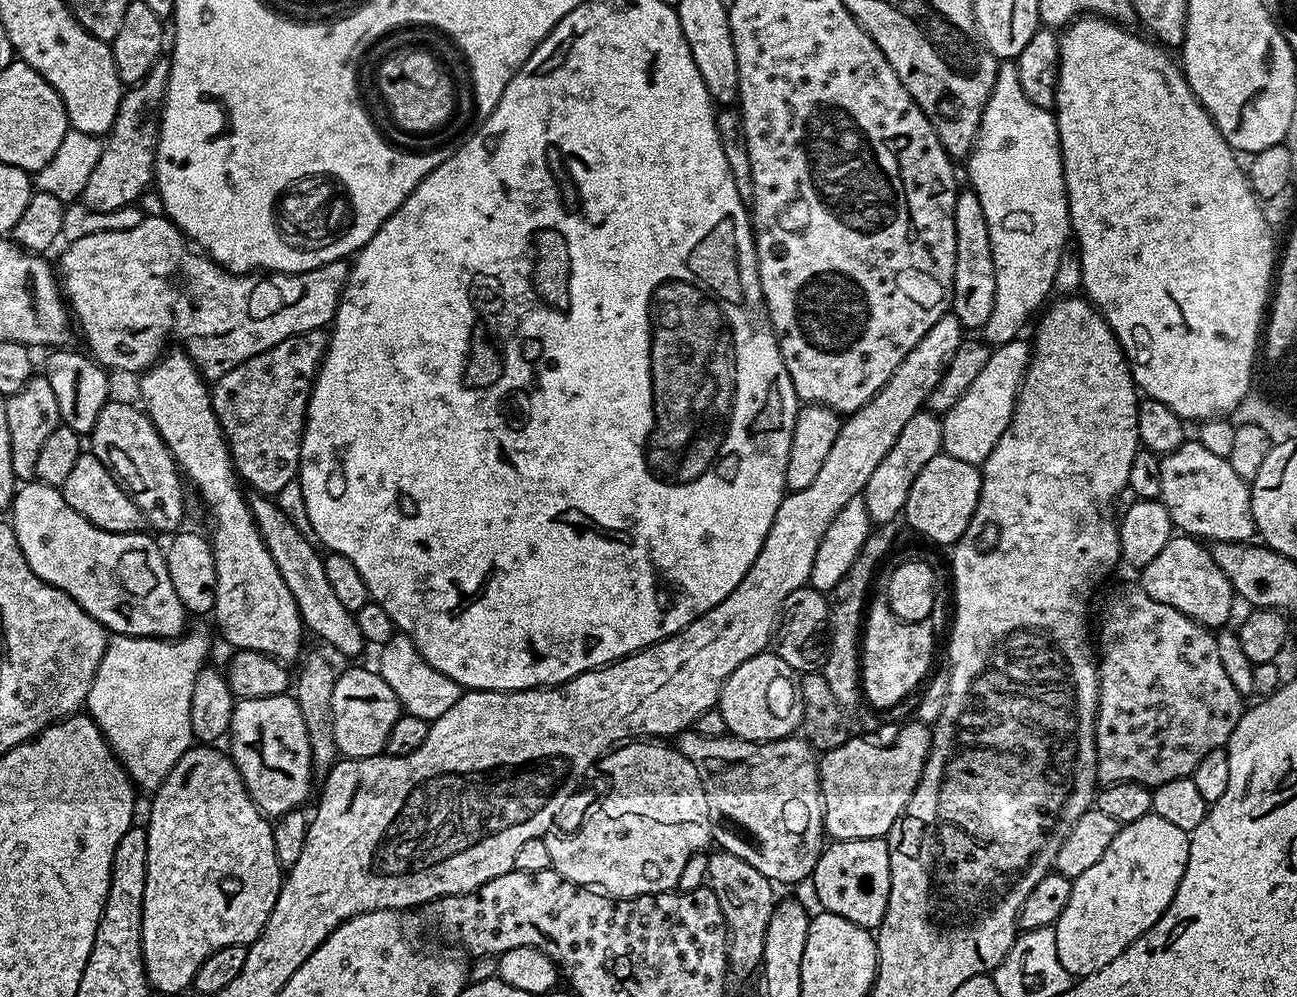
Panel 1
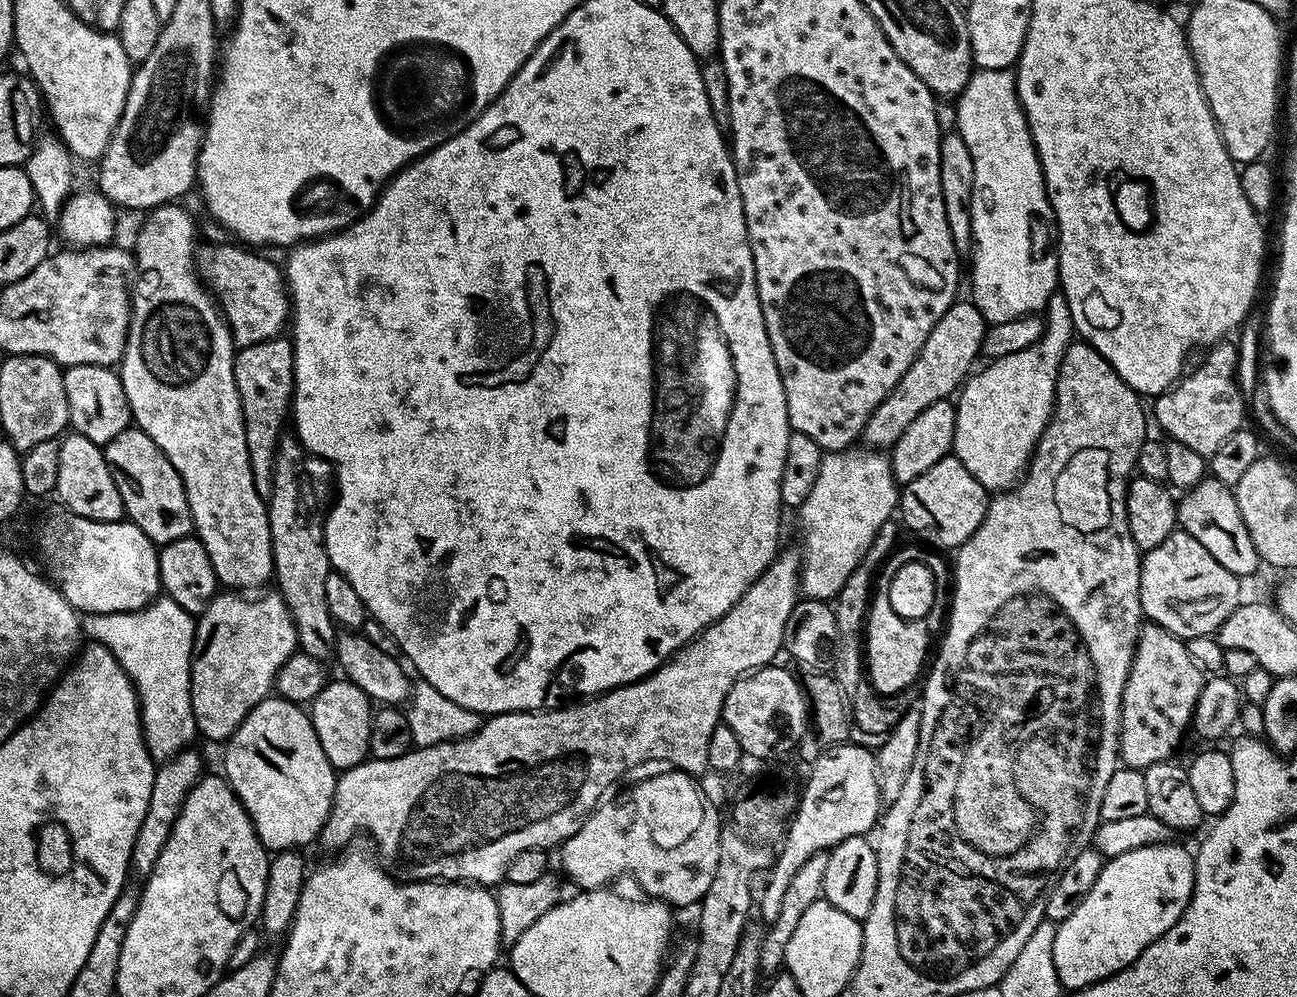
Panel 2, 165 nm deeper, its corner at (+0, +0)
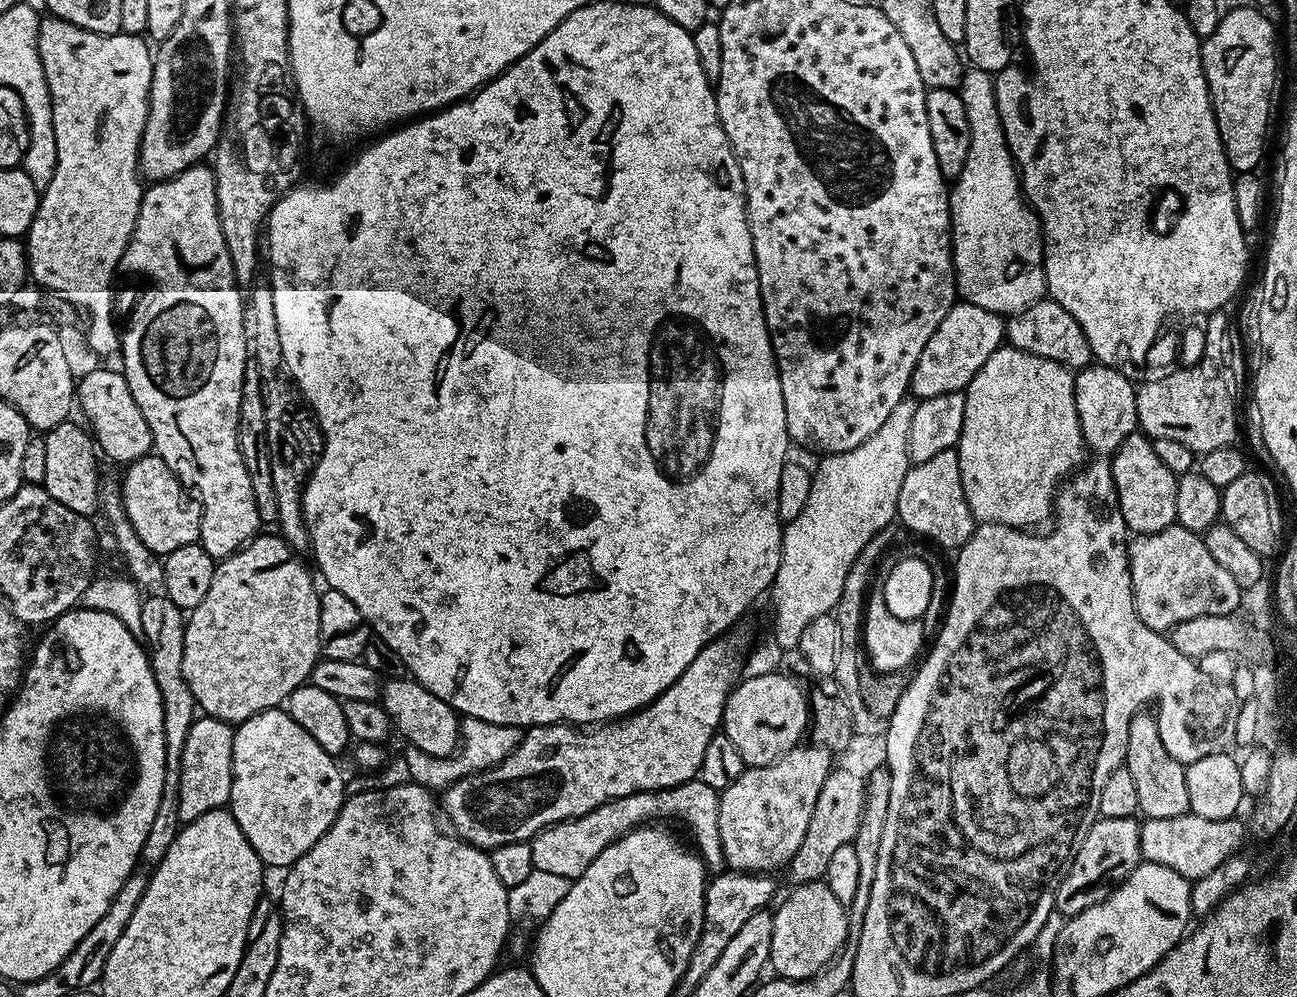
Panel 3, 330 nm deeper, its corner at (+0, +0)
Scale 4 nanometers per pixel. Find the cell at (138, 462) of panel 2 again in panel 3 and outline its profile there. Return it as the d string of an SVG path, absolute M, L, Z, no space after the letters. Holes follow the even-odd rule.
M149 454L138 458L133 464L127 465L124 472L124 492L122 503L128 516L130 526L134 526L134 534L146 546L146 550L155 556L166 557L178 546L190 546L200 539L199 507L184 508L185 489L180 479L166 466L161 456Z

